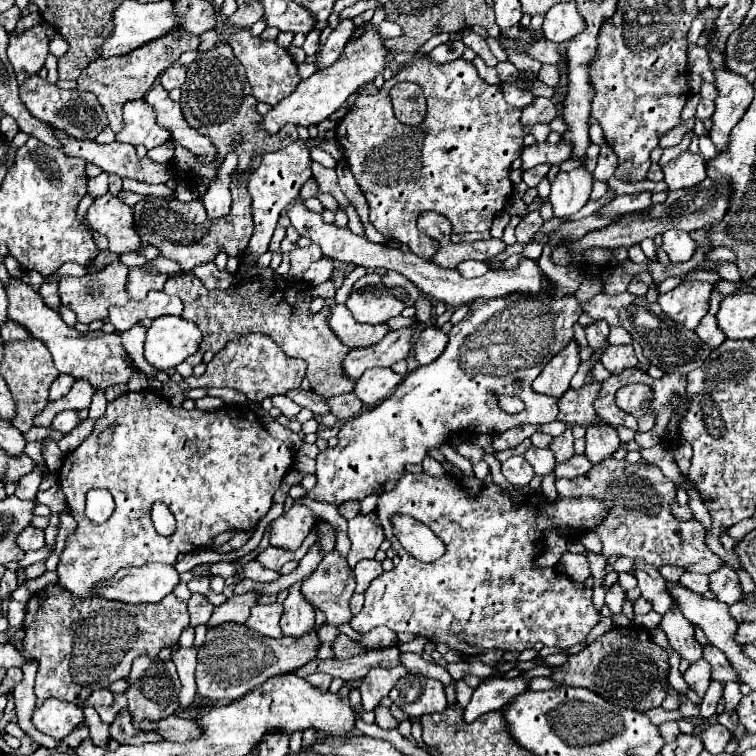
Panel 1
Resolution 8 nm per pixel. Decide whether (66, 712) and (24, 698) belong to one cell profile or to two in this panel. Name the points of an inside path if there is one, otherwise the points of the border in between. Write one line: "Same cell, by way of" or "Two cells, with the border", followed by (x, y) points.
Two cells, with the border (36, 708), (32, 716), (34, 727), (41, 734), (47, 735), (49, 738), (59, 742)

